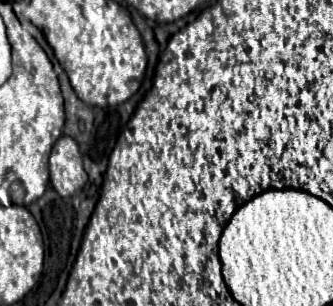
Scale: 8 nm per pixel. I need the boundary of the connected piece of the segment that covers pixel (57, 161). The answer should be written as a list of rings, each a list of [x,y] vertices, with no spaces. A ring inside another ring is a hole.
[[[62,135],[50,153],[50,183],[60,197],[72,197],[84,187],[88,175],[74,139]]]

